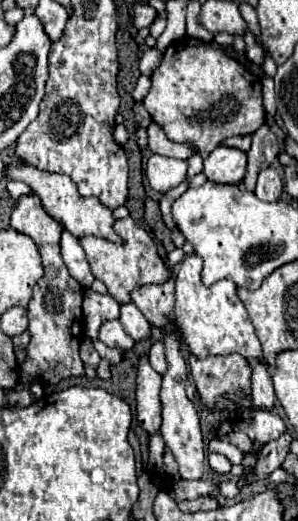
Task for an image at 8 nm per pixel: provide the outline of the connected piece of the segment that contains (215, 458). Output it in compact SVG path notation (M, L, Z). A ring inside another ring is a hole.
M210 453L210 455L208 455L208 463L210 463L210 467L212 467L216 473L222 473L222 475L230 473L230 469L232 469L232 463L228 461L228 457L224 457L224 455L220 455L220 453Z

